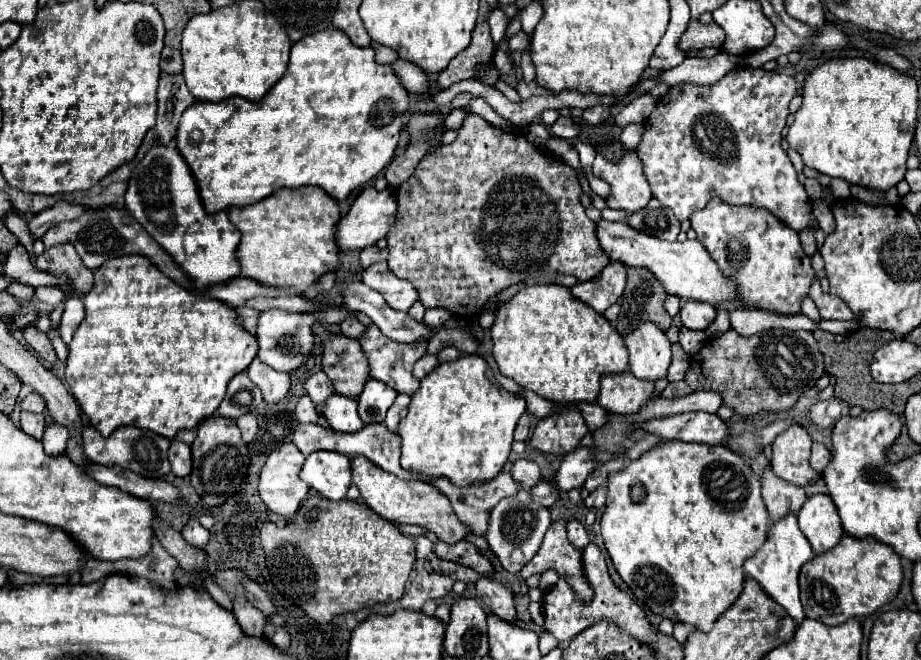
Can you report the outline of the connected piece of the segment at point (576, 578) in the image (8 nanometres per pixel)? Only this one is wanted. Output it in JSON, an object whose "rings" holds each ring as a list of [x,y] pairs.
{"rings":[[[565,520],[555,522],[555,524],[549,526],[539,552],[521,570],[521,576],[523,578],[529,578],[531,574],[537,574],[537,572],[545,572],[549,568],[555,568],[559,574],[569,576],[571,586],[575,588],[575,592],[581,598],[589,600],[591,598],[591,588],[583,580],[583,572],[581,572],[581,566],[579,566],[579,550],[575,550],[569,544],[565,526],[567,526]]]}

